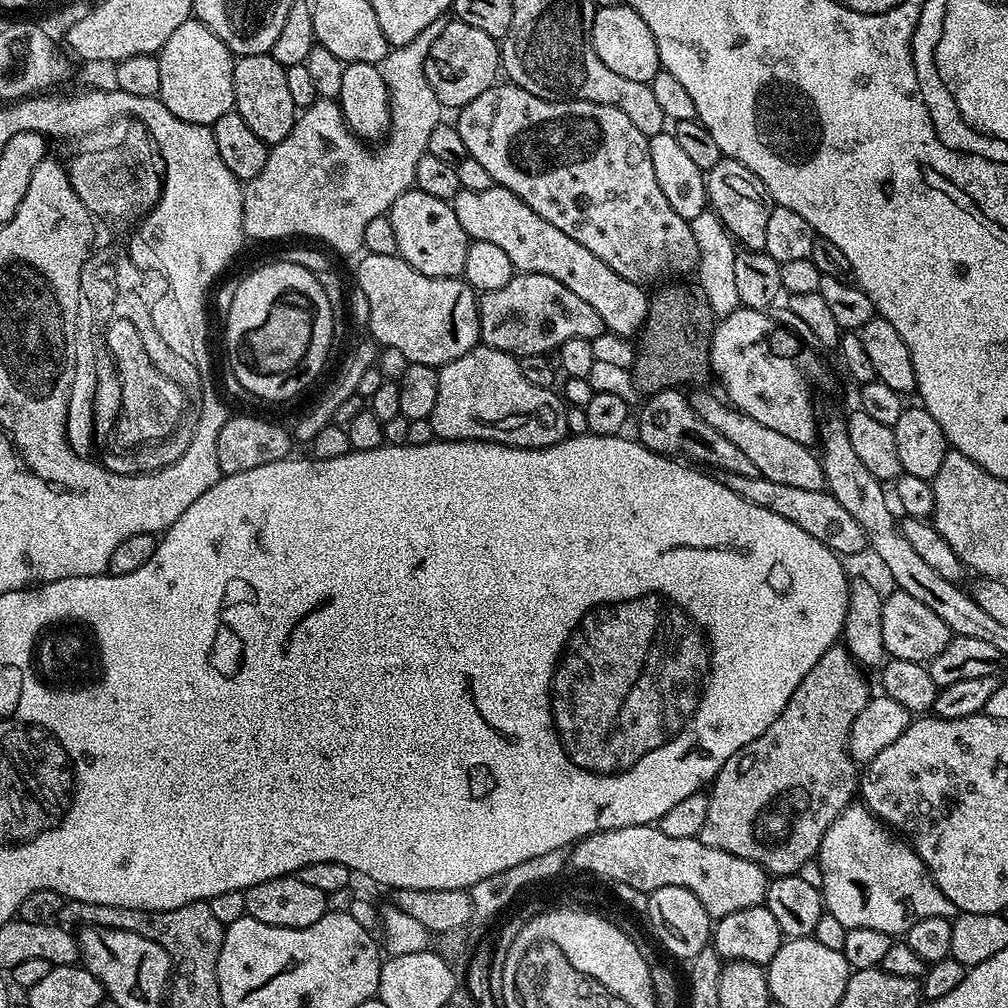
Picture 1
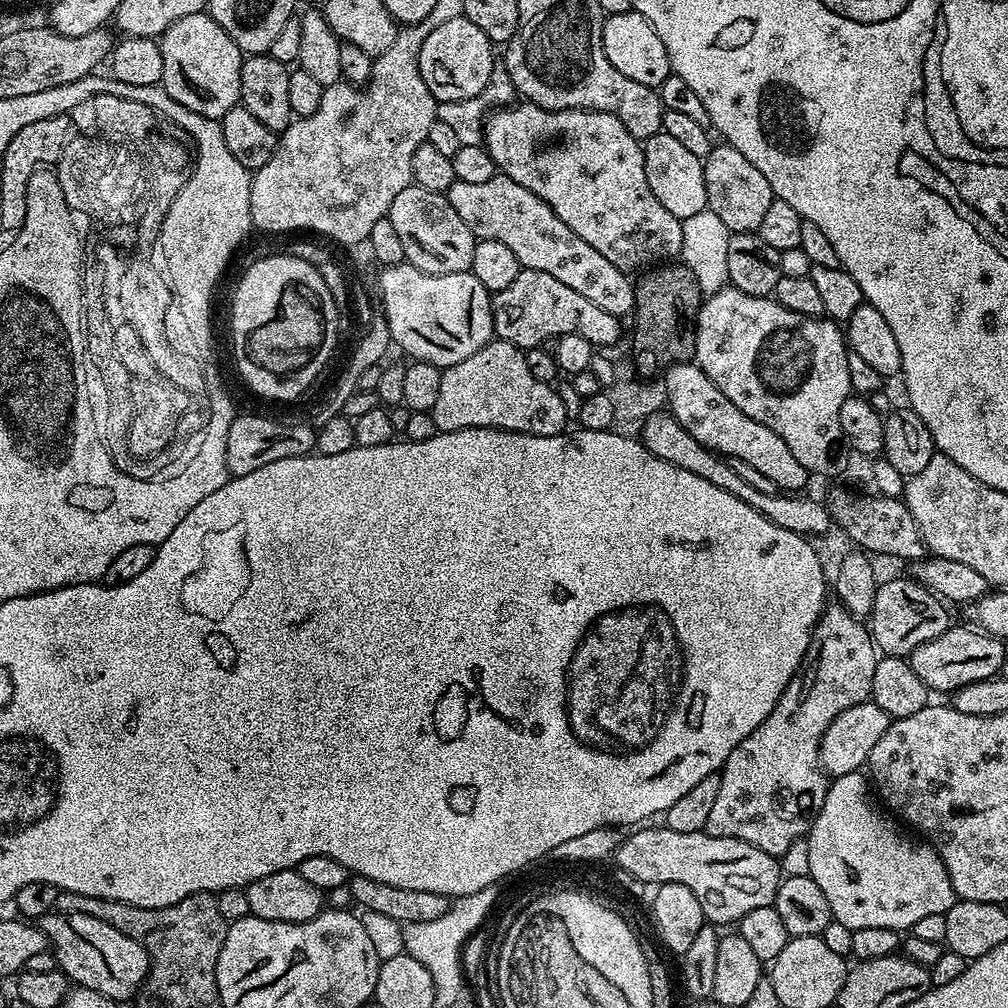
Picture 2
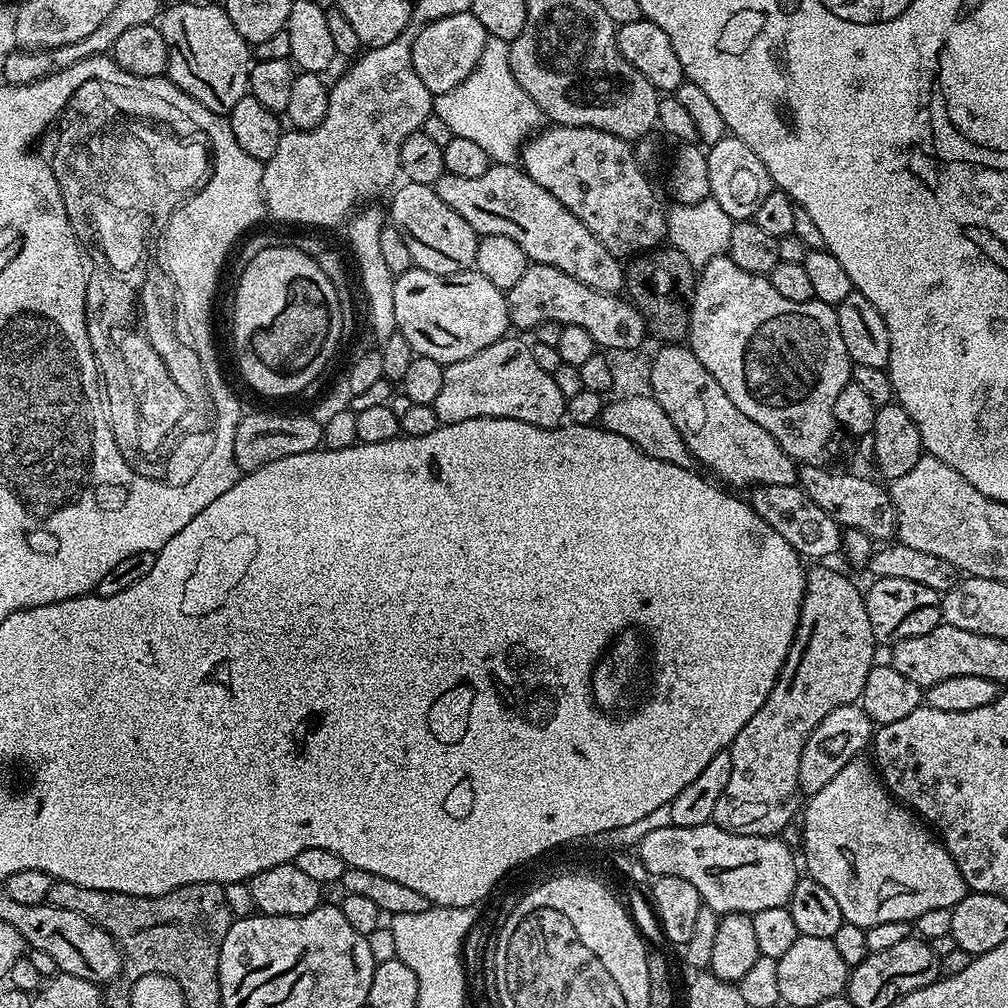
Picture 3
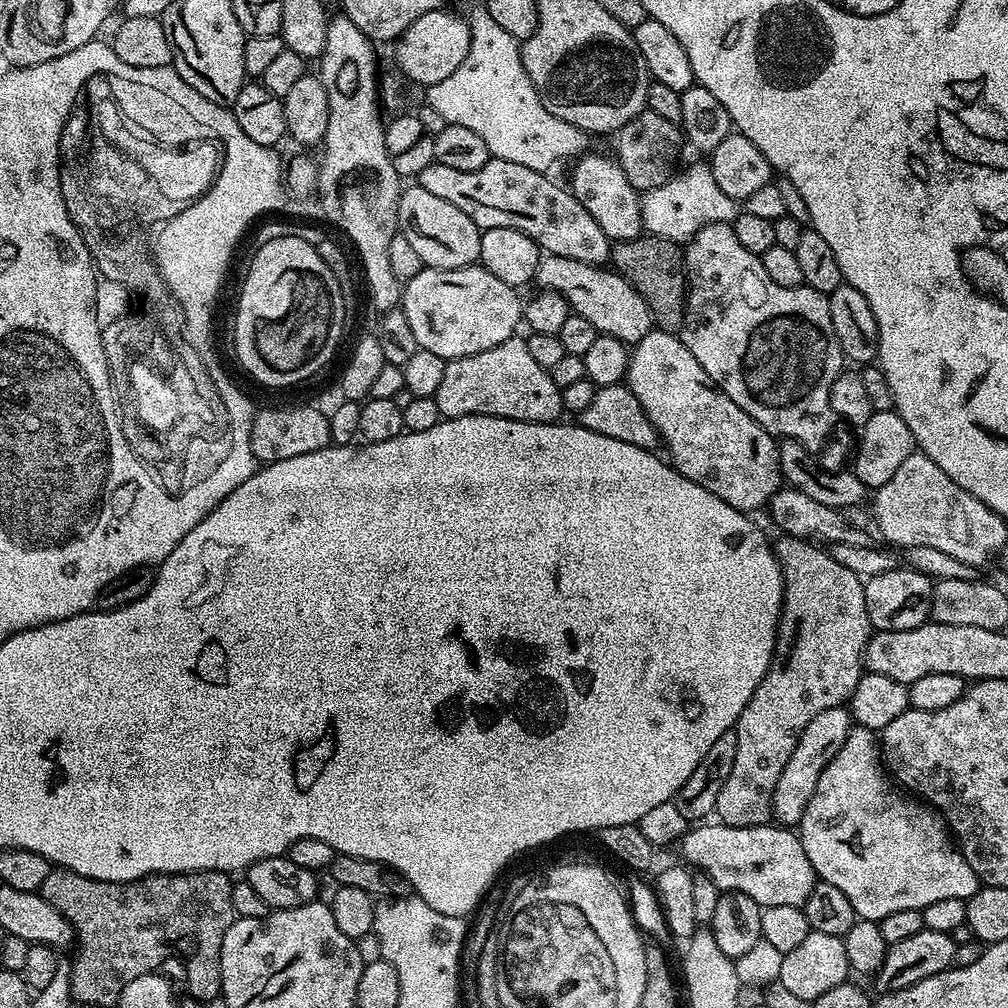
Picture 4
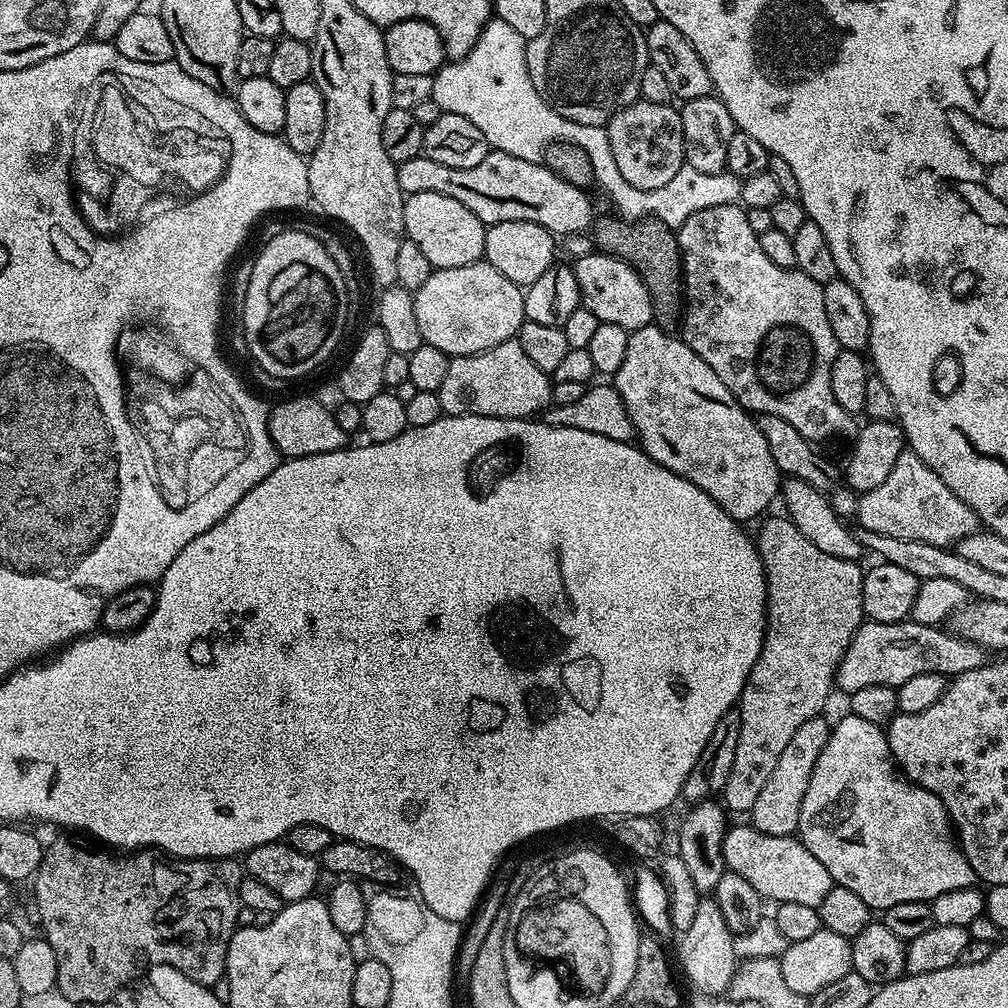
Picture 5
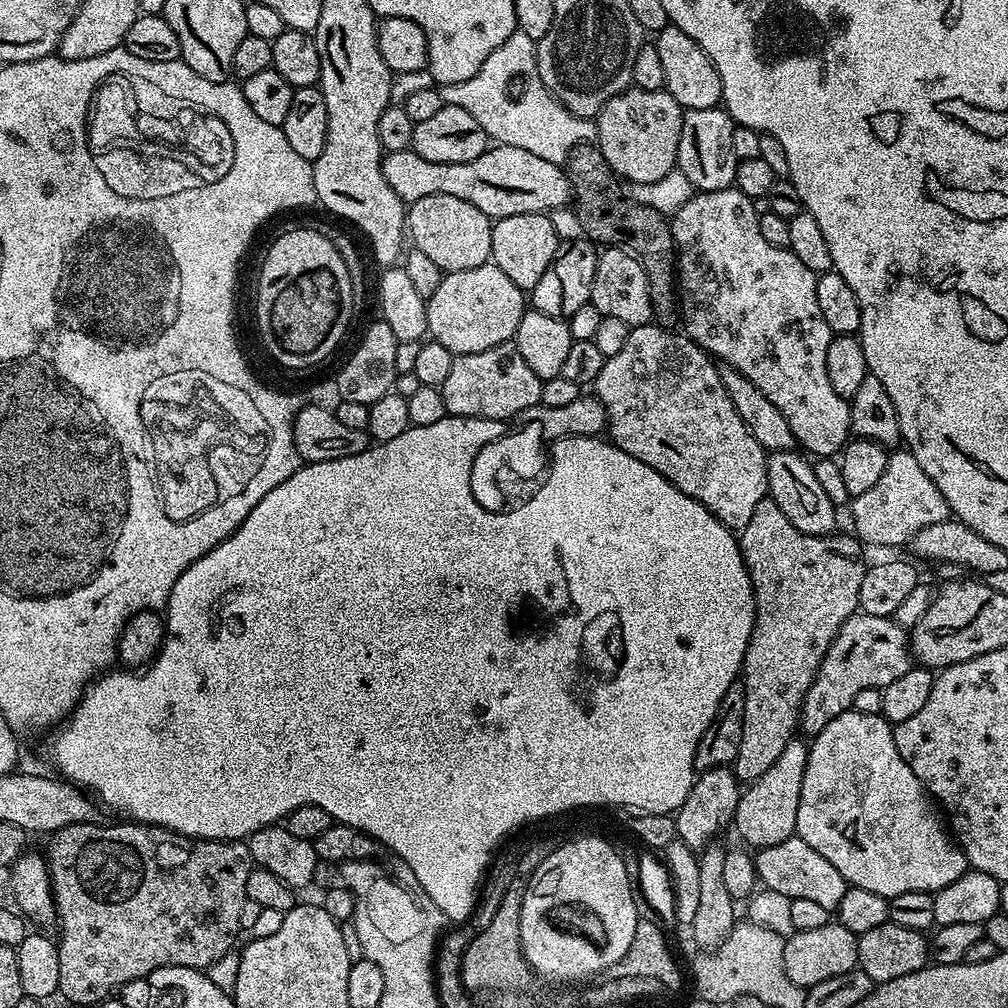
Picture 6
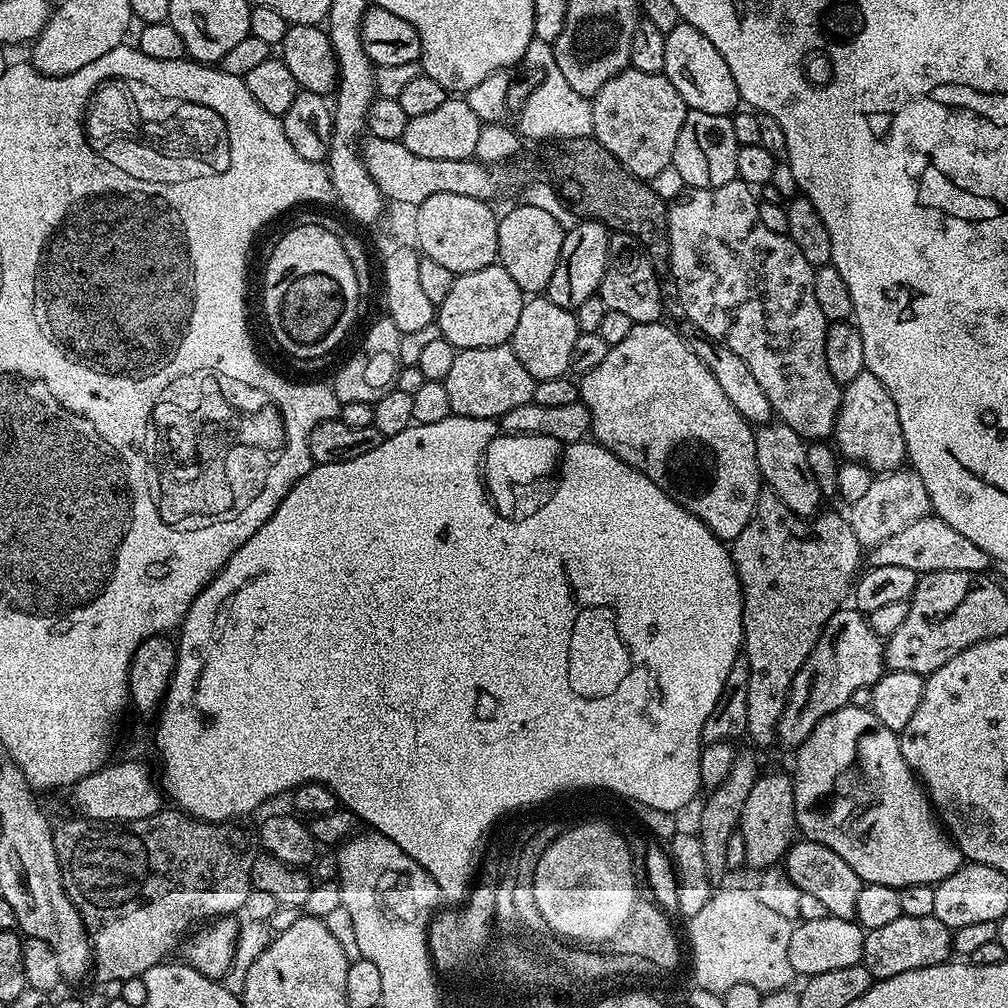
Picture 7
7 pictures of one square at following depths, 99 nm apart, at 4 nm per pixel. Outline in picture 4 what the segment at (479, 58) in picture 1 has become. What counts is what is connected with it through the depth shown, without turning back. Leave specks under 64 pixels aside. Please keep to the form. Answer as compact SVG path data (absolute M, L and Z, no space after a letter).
M443 7L433 8L431 12L422 14L422 18L414 18L414 22L410 22L408 29L394 44L397 64L395 67L409 81L412 79L421 86L437 84L442 82L442 78L450 78L450 74L454 74L454 70L462 66L462 58L466 58L470 50L472 30L469 21L465 17L463 20L452 12L444 11Z

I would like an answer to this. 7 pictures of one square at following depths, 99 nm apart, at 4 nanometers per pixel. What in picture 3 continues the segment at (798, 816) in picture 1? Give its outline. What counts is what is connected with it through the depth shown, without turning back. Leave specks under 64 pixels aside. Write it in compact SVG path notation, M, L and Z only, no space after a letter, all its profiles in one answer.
M809 567L796 637L774 690L732 743L730 779L712 815L717 826L743 836L779 837L795 816L797 819L802 808L798 778L802 746L830 710L859 701L866 678L877 663L876 651L862 588L832 568Z

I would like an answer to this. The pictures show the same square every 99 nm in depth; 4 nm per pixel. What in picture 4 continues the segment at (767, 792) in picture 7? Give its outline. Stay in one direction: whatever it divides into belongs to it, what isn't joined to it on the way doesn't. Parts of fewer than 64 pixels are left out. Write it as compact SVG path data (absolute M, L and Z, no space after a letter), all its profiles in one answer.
M841 706L822 710L822 714L817 714L811 720L810 726L802 730L794 746L794 754L790 754L790 762L786 762L782 774L778 774L778 786L774 786L770 812L777 825L799 825L802 814L818 786L818 778L822 778L822 770L826 770L830 758L834 758L834 754L842 750L842 742L846 742L853 727L854 721L849 709Z

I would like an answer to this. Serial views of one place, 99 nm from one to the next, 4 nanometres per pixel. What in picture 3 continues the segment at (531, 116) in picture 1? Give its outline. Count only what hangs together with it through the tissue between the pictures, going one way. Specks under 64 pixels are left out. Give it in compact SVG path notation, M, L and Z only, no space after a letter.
M565 124L546 128L537 131L522 149L522 167L526 175L534 178L542 190L550 190L550 194L554 194L554 198L558 198L558 202L617 258L631 258L661 247L666 240L666 212L663 207L660 209L656 192L644 177L645 169L636 160L633 145L597 128L571 128Z

